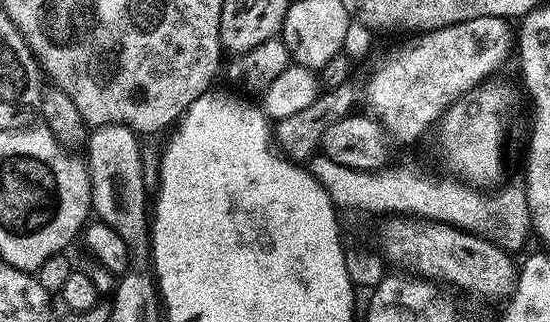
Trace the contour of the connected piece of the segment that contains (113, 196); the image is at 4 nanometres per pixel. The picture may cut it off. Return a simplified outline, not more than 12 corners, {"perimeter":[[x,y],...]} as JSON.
{"perimeter":[[138,134],[85,143],[92,212],[122,240],[151,232]]}

